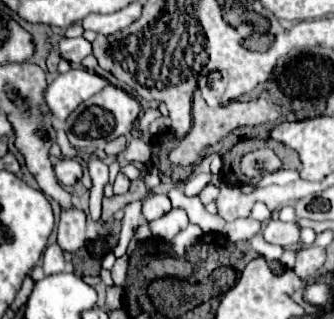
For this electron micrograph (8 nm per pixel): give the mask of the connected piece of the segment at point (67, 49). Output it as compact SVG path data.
M78 37L78 39L62 39L58 43L58 49L60 49L60 55L70 61L72 65L80 65L80 61L92 53L92 45L84 39L84 37Z

